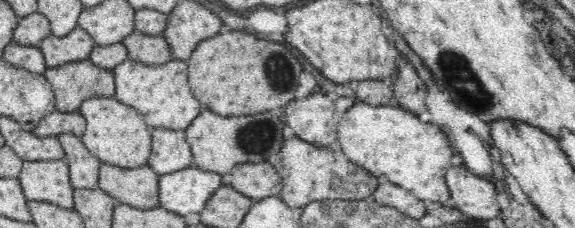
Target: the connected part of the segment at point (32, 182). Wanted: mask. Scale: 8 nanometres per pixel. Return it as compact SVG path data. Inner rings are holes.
M65 159L23 161L20 168L20 182L24 198L28 201L52 203L72 209L74 197L69 180L68 163Z

